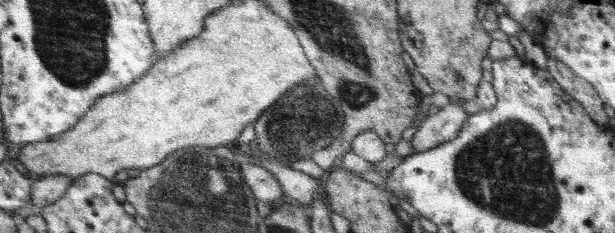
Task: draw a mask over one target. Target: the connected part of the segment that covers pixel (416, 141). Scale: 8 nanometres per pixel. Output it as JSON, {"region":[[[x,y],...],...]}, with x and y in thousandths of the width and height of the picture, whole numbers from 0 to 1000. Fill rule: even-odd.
{"region":[[[743,429],[737,446],[715,459],[712,485],[696,494],[668,601],[672,661],[699,644],[741,592],[763,498],[753,464],[753,438]]]}

